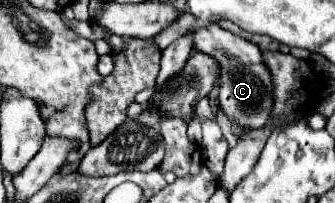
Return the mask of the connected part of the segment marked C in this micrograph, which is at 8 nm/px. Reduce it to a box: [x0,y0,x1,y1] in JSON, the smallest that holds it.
[192,26,272,128]

